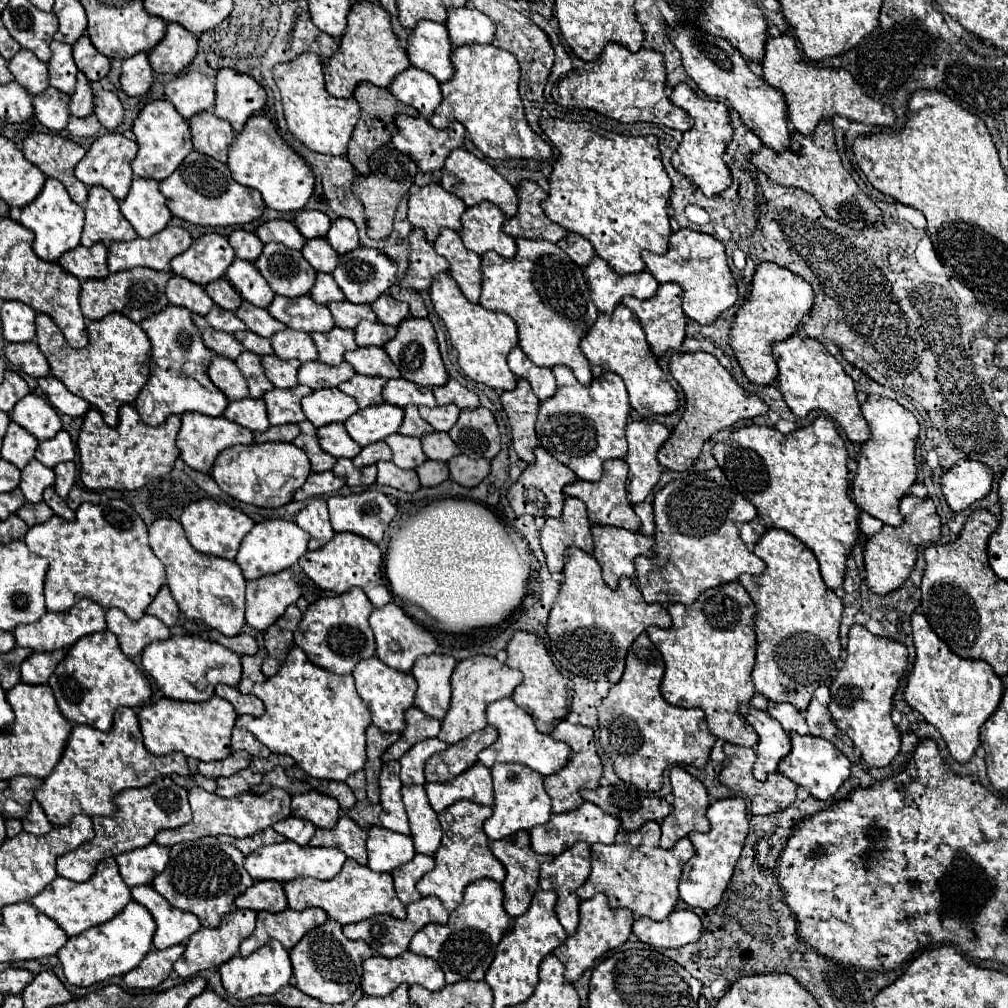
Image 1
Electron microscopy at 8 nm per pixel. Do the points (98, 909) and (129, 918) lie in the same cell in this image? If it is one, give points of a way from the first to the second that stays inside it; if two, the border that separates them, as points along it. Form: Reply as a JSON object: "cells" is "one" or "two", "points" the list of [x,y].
{"cells":"two","points":[[69,938],[80,935],[86,929],[91,929],[92,927],[102,925],[106,921],[110,921],[118,913],[121,913],[124,907],[133,900]]}

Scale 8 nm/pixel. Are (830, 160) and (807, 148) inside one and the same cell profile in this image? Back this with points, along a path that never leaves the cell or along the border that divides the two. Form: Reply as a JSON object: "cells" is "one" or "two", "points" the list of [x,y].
{"cells":"one","points":[[819,152]]}

